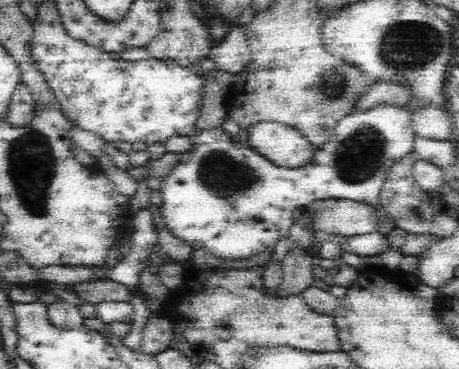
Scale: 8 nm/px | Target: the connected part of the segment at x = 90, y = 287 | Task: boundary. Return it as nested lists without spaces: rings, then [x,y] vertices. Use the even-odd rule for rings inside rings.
[[[108,279],[88,281],[68,287],[76,292],[78,298],[89,303],[90,307],[104,301],[131,302],[131,298],[135,295],[126,285]]]

